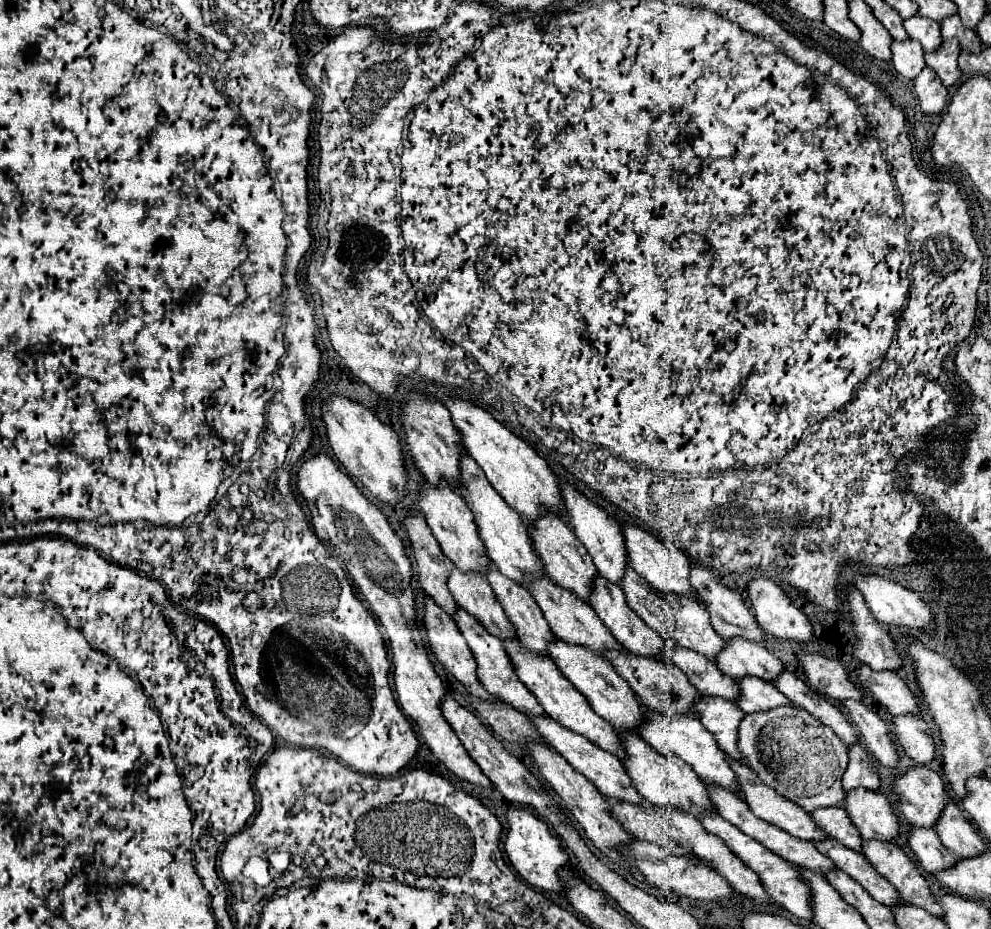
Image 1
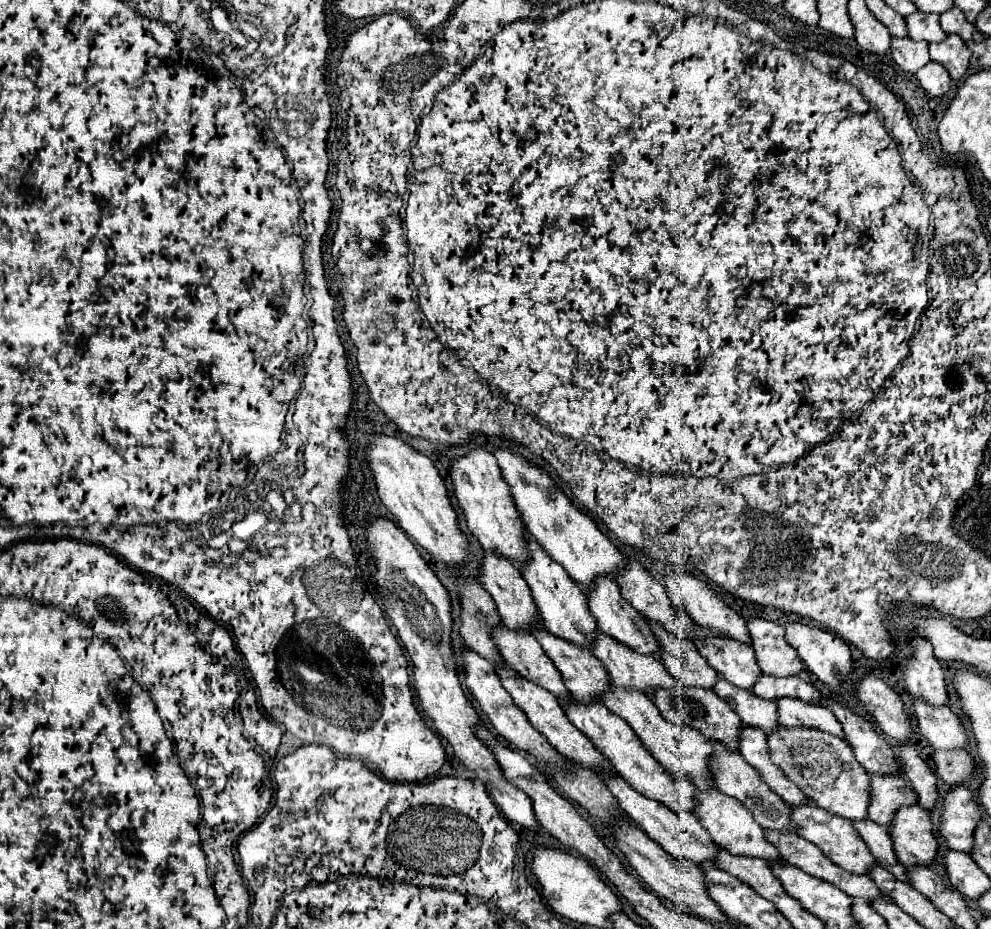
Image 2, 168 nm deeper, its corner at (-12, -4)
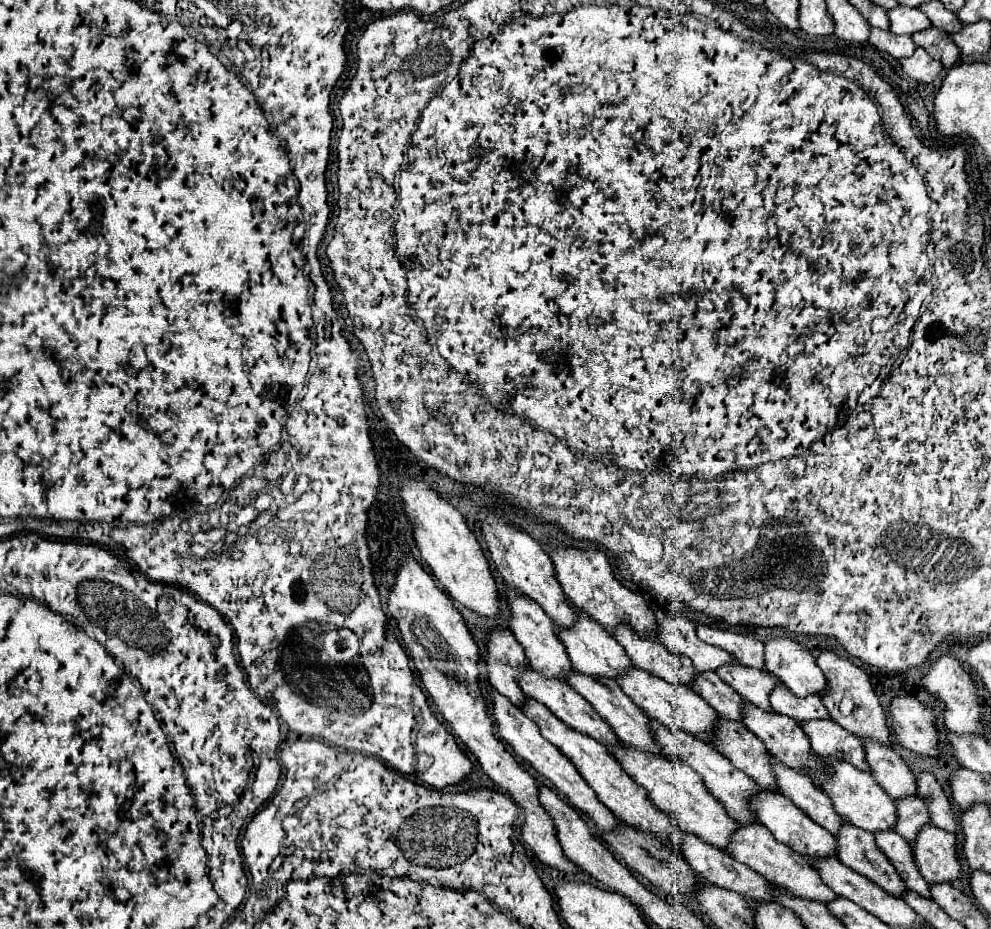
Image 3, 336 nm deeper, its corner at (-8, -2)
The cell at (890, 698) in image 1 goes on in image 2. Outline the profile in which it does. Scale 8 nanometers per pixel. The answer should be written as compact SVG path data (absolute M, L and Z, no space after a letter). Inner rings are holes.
M912 698L914 714L918 720L920 734L936 748L936 750L950 750L950 748L966 748L968 734L962 726L960 718L946 706L934 708L920 698Z

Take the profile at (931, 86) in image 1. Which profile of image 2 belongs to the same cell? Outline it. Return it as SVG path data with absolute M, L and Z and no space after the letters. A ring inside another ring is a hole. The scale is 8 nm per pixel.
M928 62L926 66L922 66L916 74L916 80L920 82L920 86L930 94L930 96L944 96L950 88L950 76L946 72L946 68L938 62Z

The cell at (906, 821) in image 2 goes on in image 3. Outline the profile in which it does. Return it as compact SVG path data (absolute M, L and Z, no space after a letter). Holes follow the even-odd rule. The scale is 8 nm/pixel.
M932 824L922 826L916 840L912 842L912 852L914 862L926 882L952 882L960 876L954 834Z

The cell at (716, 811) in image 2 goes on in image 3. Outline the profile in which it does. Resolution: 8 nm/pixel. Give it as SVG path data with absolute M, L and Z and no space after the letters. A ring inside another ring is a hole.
M762 822L740 824L730 834L726 852L730 856L734 856L734 860L738 860L738 862L750 866L752 870L756 870L758 874L762 874L768 882L774 882L774 884L790 890L792 894L798 894L798 896L810 898L810 900L818 900L818 902L830 902L836 898L836 894L820 880L818 872L812 870L812 866L808 866L808 860L802 858L802 854L794 854L794 850L782 846Z

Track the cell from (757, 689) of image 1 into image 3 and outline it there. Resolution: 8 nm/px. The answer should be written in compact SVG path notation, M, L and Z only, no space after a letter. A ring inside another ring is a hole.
M826 718L826 720L806 720L798 724L804 730L804 734L810 738L810 746L816 754L838 756L858 766L860 770L866 770L862 740L844 730L838 722Z

